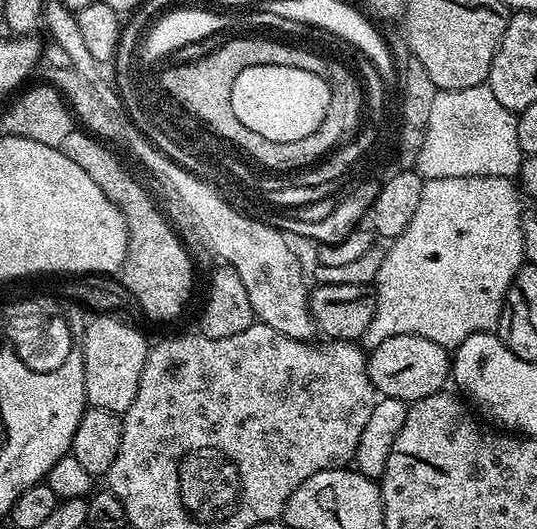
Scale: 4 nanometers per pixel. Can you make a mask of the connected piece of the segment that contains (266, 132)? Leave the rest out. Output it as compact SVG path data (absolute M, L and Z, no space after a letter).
M289 65L250 66L235 78L231 107L250 130L276 142L306 138L324 120L330 94L328 79Z

